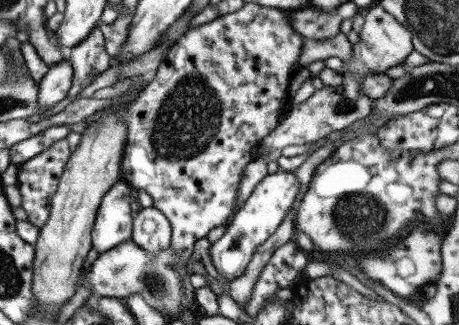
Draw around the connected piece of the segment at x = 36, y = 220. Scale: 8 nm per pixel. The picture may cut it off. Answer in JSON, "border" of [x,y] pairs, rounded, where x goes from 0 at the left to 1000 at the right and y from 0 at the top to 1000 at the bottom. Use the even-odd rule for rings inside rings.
{"border":[[[144,428],[122,431],[100,458],[92,462],[63,492],[37,508],[37,560],[46,625],[44,637],[52,643],[59,680],[70,686],[78,702],[96,695],[107,662],[111,603],[124,582],[124,557],[139,523],[153,480],[153,455]]]}

